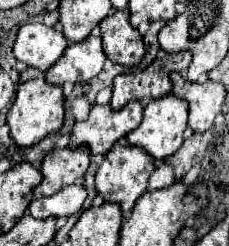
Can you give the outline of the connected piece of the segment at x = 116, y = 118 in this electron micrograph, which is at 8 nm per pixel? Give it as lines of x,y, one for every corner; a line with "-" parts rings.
137,100
129,102
119,112
113,112
111,106
93,106
87,120
75,122
71,148
87,146
91,154
107,154
119,138
125,138
141,124
141,118
143,106

